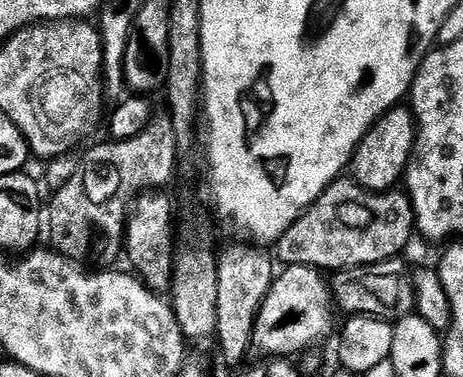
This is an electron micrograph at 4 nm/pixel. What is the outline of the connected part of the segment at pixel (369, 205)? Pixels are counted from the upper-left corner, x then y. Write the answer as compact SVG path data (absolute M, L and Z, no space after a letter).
M338 178L293 221L280 240L275 244L275 256L286 265L311 264L315 268L346 268L352 270L363 264L378 264L384 260L400 257L401 251L415 236L415 217L413 203L409 201L409 193L404 190L388 190L373 192L357 183L353 178Z

